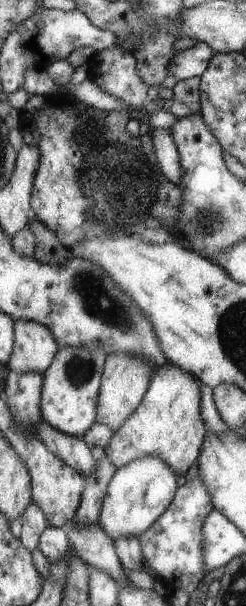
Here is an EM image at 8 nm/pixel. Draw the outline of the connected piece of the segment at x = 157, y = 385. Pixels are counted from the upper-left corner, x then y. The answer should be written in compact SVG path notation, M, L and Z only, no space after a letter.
M171 362L156 370L139 410L114 433L105 449L117 470L126 467L133 460L154 455L167 462L178 476L188 472L194 462L199 460L205 436L209 431L201 413L202 385L204 384L197 377L176 363Z

